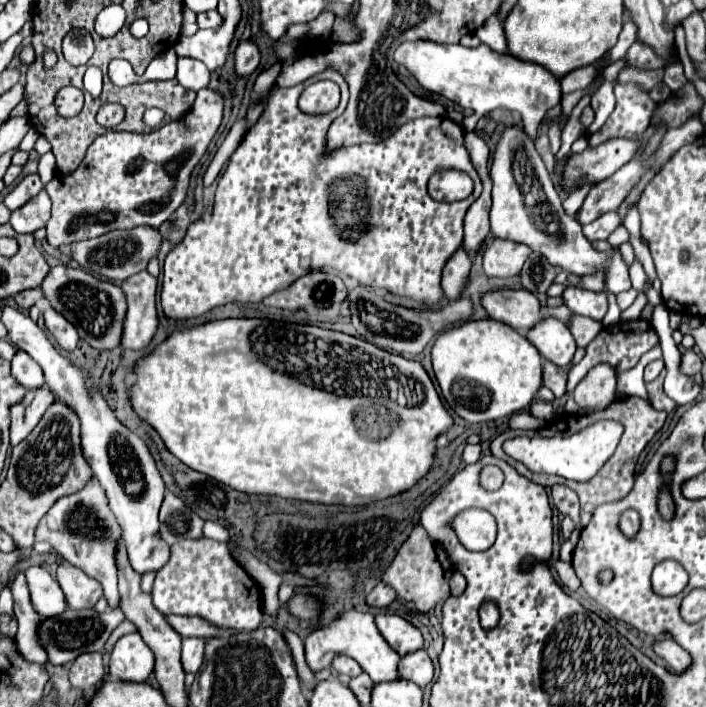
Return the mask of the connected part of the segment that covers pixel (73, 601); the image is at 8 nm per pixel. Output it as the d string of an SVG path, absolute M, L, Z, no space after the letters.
M61 564L57 570L57 580L65 592L69 608L73 610L93 608L95 602L103 596L101 584L75 566Z

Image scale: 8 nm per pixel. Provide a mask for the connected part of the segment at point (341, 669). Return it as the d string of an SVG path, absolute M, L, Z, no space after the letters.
M335 656L333 658L333 668L339 672L339 674L347 674L347 676L359 676L363 670L361 670L361 666L353 660L353 658L349 658L349 656Z

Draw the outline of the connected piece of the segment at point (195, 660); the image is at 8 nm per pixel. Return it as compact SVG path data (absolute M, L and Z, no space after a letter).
M183 638L181 662L185 672L197 674L203 664L203 654L205 654L205 638Z

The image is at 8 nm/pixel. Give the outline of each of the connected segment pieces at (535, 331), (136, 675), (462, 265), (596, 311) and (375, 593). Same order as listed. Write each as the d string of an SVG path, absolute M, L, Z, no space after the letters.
M547 316L541 322L537 322L533 328L527 330L525 336L545 360L561 368L565 368L573 360L573 354L577 350L567 324L553 316Z
M139 632L121 636L113 648L109 670L113 680L145 682L153 672L155 656Z
M459 248L451 258L449 264L445 264L445 272L441 274L441 288L449 300L457 300L461 290L465 288L469 280L471 260L465 252L465 248Z
M567 286L561 296L565 300L565 306L579 316L587 316L587 318L593 318L593 320L603 320L605 312L607 312L605 292L597 294L597 292L589 292L589 290L583 290L583 288Z
M383 580L367 594L367 604L375 606L375 608L387 608L393 600L395 600L395 592L393 588L389 588L389 584L385 584Z

